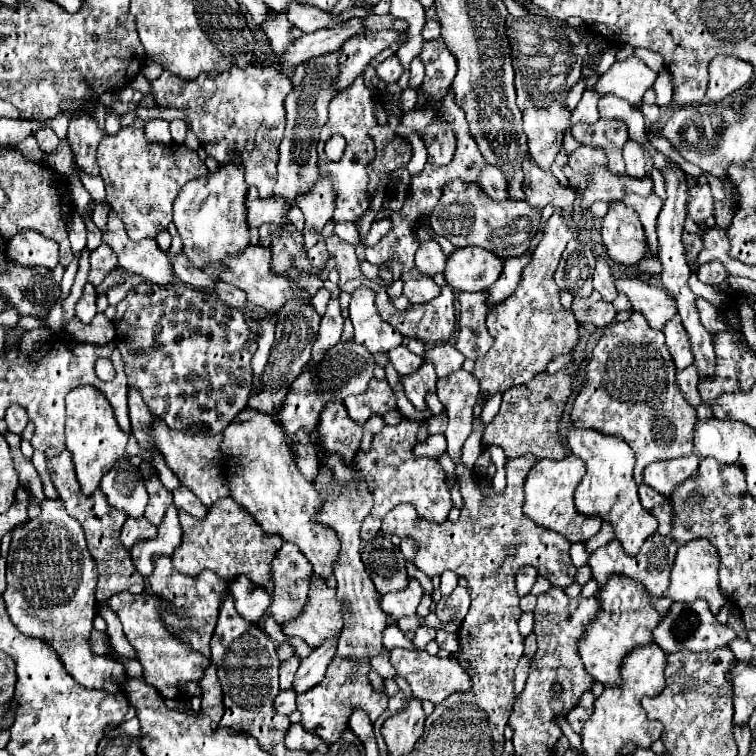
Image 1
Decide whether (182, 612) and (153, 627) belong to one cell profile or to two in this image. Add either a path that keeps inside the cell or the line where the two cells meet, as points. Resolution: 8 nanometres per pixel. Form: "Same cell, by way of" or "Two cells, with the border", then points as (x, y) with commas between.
Two cells, with the border (164, 609), (161, 610), (161, 619), (165, 622), (167, 631), (181, 639), (181, 641), (188, 643), (188, 646), (197, 653), (210, 658)

